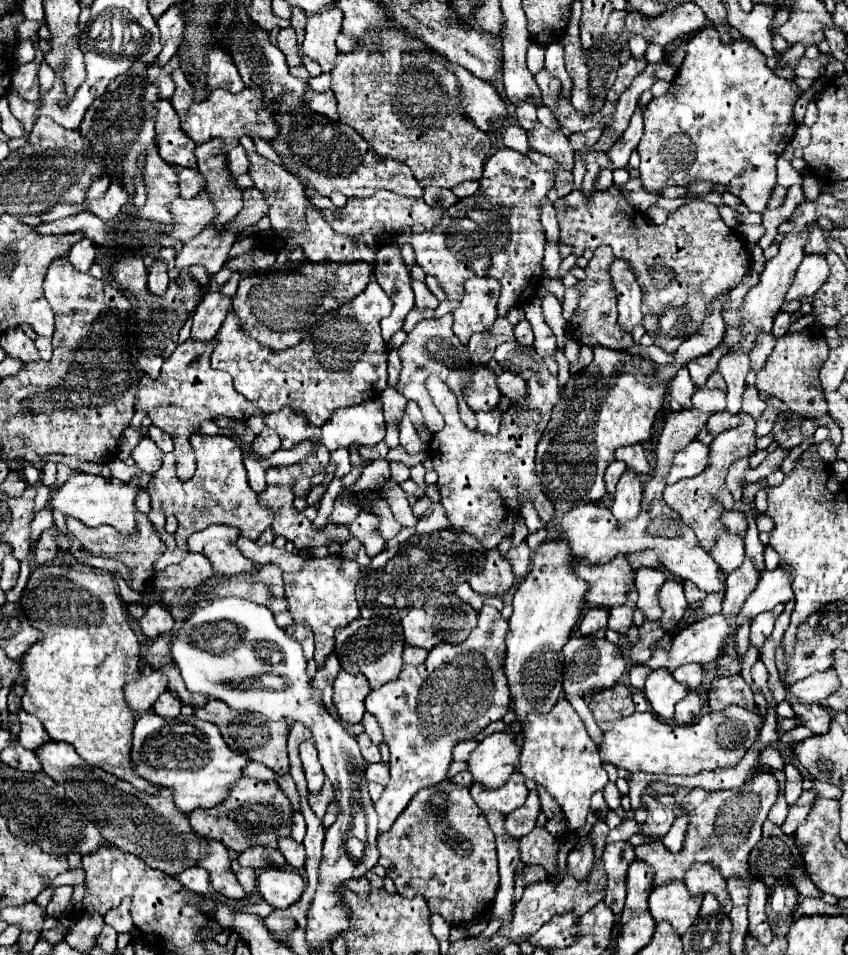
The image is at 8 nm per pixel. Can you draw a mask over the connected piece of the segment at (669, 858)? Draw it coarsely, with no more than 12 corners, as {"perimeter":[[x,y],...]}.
{"perimeter":[[770,771],[738,789],[692,789],[680,853],[638,845],[654,887],[694,863],[748,877],[748,855],[778,797]]}

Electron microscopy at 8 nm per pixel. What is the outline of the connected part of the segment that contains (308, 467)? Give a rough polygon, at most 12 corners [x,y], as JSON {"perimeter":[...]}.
{"perimeter":[[316,457],[268,469],[258,495],[274,511],[272,531],[296,549],[350,539],[346,525],[312,529],[292,501],[296,475],[320,473]]}

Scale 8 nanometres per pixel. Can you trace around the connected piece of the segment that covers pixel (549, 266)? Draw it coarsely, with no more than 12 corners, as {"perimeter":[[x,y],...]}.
{"perimeter":[[546,243],[544,273],[556,277],[560,269],[558,247]]}

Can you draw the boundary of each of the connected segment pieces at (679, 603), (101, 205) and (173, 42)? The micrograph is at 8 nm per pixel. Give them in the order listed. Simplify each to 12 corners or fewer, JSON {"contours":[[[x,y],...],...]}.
{"contours":[[[666,581],[660,589],[660,627],[672,633],[688,601],[682,583]],[[112,183],[104,197],[78,205],[102,221],[118,219],[126,191]],[[178,7],[160,19],[160,43],[164,45],[152,65],[164,67],[176,53],[184,19]]]}

